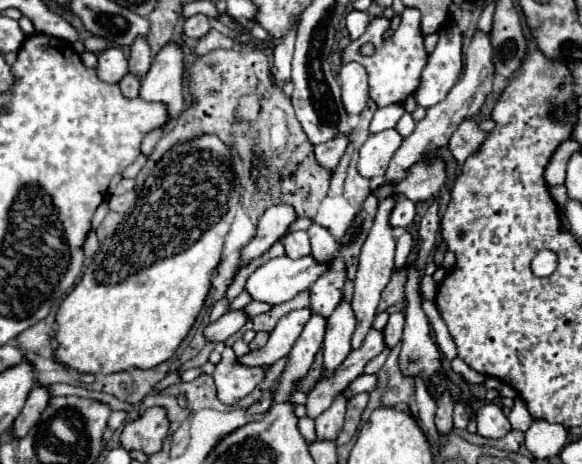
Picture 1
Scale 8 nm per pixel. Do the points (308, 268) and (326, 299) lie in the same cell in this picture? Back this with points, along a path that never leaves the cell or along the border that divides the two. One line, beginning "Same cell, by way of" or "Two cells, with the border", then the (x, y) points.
Two cells, with the border (309, 290), (311, 288), (311, 285), (314, 285), (315, 281), (318, 281), (318, 278), (322, 276), (323, 273), (326, 273), (330, 266)

